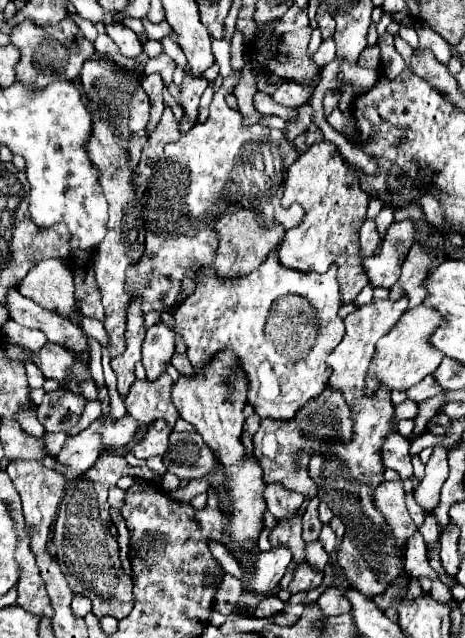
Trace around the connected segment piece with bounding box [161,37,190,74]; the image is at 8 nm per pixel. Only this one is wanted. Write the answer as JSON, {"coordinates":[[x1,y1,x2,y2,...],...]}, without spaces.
{"coordinates":[[168,37,163,38,161,42,163,51,175,61,177,66,184,70,185,74,190,74,190,66,180,47]]}

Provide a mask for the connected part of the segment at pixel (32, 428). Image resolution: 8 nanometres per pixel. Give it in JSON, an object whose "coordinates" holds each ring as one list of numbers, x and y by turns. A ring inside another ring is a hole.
{"coordinates":[[21,410,15,417,17,417,17,421,21,423,21,428,27,433,31,433,31,435,39,438,44,437,45,430,43,426,39,423,35,412,31,412,33,410]]}

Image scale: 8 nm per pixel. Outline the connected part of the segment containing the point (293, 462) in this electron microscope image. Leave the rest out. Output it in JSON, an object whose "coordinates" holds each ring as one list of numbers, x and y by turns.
{"coordinates":[[325,387,319,397,311,399,311,403,299,409,299,415,295,415,295,419,289,421,263,419,253,439,255,441,253,455,255,459,259,459,259,465,263,467,265,483,283,483,291,491,299,491,305,497,315,497,319,493,319,487,309,475,311,457,315,453,321,453,323,447,347,443,349,439,353,439,351,409,347,407,341,391]]}

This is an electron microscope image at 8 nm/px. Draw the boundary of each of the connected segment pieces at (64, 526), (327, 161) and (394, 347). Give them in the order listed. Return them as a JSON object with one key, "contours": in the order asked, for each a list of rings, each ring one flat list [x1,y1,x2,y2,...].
{"contours":[[[101,453,101,457,95,461,95,465,81,475,81,479,89,479,93,483,91,491,83,491,87,487,67,487,57,521,55,521,55,535,53,543,57,547,57,563,71,587,73,593,81,593,91,599,93,603,93,615,105,617,111,615,115,619,123,619,129,615,133,607,133,581,123,571,119,561,119,543,111,535,113,519,109,515,109,503,107,493,109,489,121,479,121,477,141,477,151,480,153,471,146,465,131,466,125,457,113,455,113,453]],[[313,143,289,167,281,203,283,207,289,207,293,201,303,205,305,219,301,225,285,233,283,243,279,245,279,261,291,269,317,273,325,273,331,263,337,263,341,303,355,301,359,291,367,285,367,275,363,275,363,255,359,255,359,227,367,219,371,195,361,189,357,171,341,157,333,143]],[[421,303,421,307,413,307,409,311,405,311,399,319,399,323,385,335,379,339,377,343,377,355,375,355,375,363,367,375,367,389,365,393,371,395,377,389,377,383,385,383,387,389,401,389,407,391,409,387,417,385,425,375,433,373,443,355,439,355,439,351,435,351,435,347,431,347,429,339,431,339,431,331,435,331,435,327,439,327,439,323,443,323,443,317,439,315,439,311,435,311,433,307,427,307]]]}

